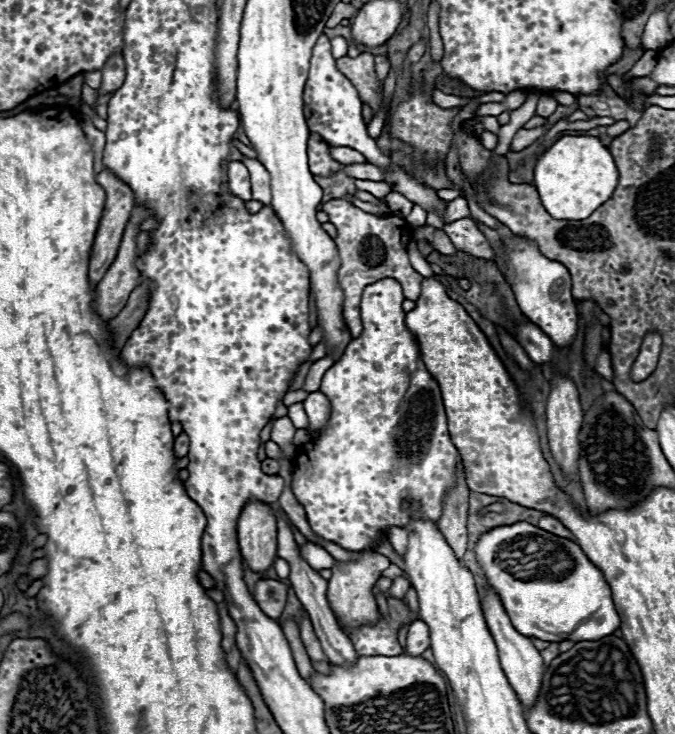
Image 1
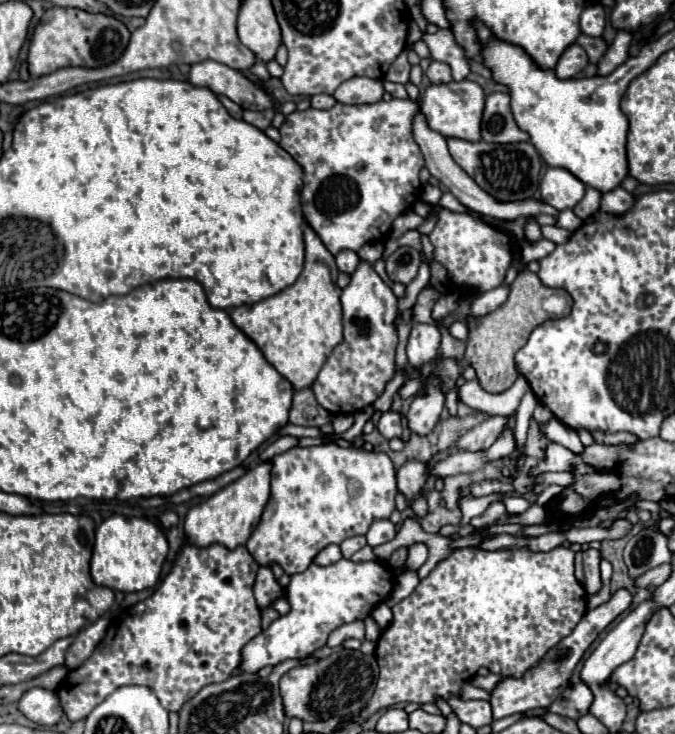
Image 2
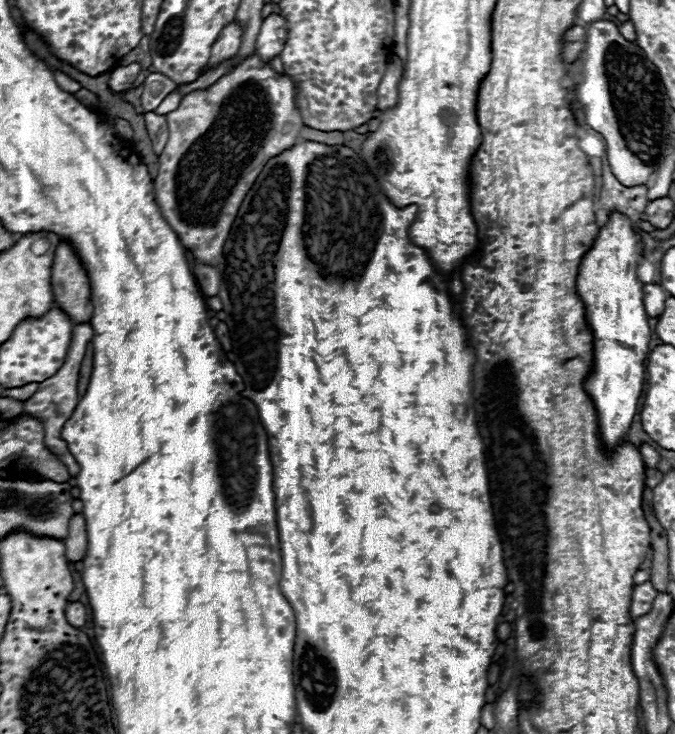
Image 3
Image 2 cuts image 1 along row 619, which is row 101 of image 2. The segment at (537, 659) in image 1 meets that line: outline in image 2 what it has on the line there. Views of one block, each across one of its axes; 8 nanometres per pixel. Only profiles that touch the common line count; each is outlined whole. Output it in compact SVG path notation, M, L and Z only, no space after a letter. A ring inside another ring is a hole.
M494 92L486 96L486 106L482 114L482 140L494 144L528 140L528 134L522 132L512 118L510 96L506 92Z

